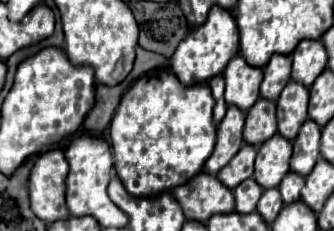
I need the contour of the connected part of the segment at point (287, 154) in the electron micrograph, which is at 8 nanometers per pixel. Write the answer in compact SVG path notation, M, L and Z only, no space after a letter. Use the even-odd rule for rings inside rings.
M281 134L271 136L267 142L261 144L255 160L255 180L263 188L277 188L283 176L289 172L289 158L291 158L291 142L285 140Z

